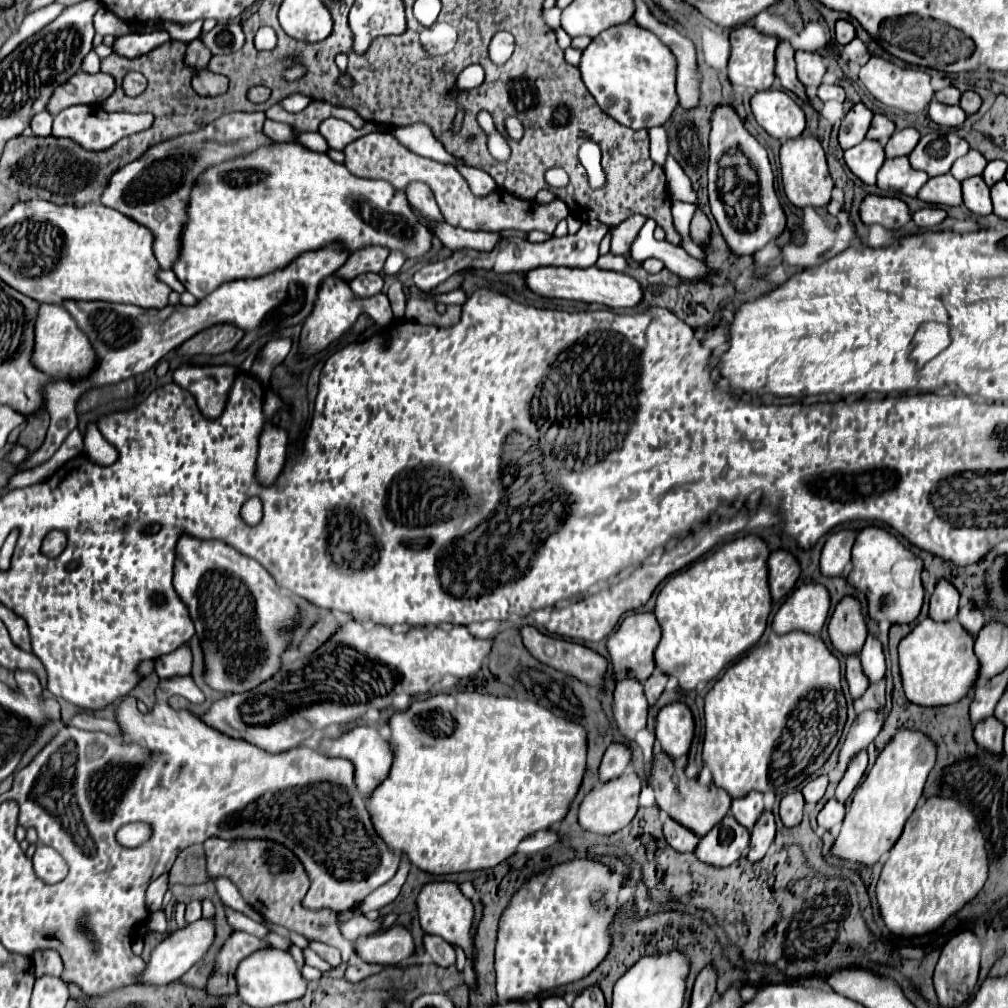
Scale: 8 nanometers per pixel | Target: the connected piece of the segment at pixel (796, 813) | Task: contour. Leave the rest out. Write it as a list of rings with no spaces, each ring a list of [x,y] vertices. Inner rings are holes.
[[[800,790],[786,794],[780,802],[780,820],[784,822],[784,826],[800,824],[802,808],[804,808],[804,796]]]

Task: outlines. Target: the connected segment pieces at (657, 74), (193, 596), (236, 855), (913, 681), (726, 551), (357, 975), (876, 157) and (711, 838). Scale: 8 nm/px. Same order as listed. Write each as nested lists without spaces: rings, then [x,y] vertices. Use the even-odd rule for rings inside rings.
[[[634,22],[612,26],[592,38],[582,50],[578,70],[596,104],[622,126],[634,130],[662,126],[678,104],[672,52],[650,30]]]
[[[182,534],[176,544],[174,588],[194,618],[196,636],[206,656],[206,682],[210,688],[220,692],[246,692],[278,672],[282,652],[288,644],[286,630],[292,626],[296,606],[256,560],[246,558],[222,540],[198,540]]]
[[[212,836],[204,842],[206,858],[208,858],[208,874],[210,878],[226,876],[230,878],[236,888],[240,890],[242,898],[256,908],[266,920],[280,924],[292,932],[298,932],[306,936],[308,940],[320,940],[326,942],[342,952],[344,962],[354,962],[354,950],[348,940],[342,938],[338,924],[336,924],[336,912],[330,908],[310,910],[302,906],[302,898],[308,892],[310,880],[308,874],[300,862],[300,858],[286,846],[274,840],[220,840],[218,836]]]
[[[930,618],[922,620],[906,638],[900,640],[900,678],[904,696],[908,702],[918,706],[946,706],[964,698],[978,672],[978,662],[974,656],[974,636],[970,636],[958,620],[954,622],[934,622]]]
[[[756,536],[734,538],[722,548],[706,554],[704,560],[694,562],[692,566],[676,572],[658,592],[654,616],[662,628],[662,638],[654,650],[656,670],[678,678],[680,690],[696,690],[700,682],[710,682],[716,678],[728,664],[732,664],[740,654],[750,650],[760,636],[764,634],[766,620],[772,608],[770,590],[766,586],[766,544]]]
[[[354,962],[346,970],[346,980],[350,982],[360,982],[372,974],[378,974],[382,970],[380,964],[368,964],[368,962]]]
[[[864,140],[856,144],[854,148],[848,148],[844,152],[844,160],[852,174],[856,174],[864,184],[874,186],[876,184],[876,172],[884,164],[884,148],[880,142]]]
[[[730,814],[700,840],[696,856],[700,862],[716,868],[726,868],[740,860],[750,846],[750,832],[744,826],[738,826]]]

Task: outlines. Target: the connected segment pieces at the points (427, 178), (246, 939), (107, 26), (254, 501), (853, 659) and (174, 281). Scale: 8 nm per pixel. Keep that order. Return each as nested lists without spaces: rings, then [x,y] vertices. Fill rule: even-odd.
[[[370,132],[344,148],[344,166],[362,178],[386,180],[394,186],[394,190],[406,190],[410,182],[424,182],[434,192],[434,198],[444,214],[444,220],[452,226],[464,230],[542,230],[553,235],[556,224],[568,216],[568,208],[562,200],[556,198],[550,204],[536,204],[532,200],[514,198],[506,190],[496,190],[490,196],[478,198],[470,192],[466,180],[452,164],[440,164],[432,158],[424,158],[420,154],[404,148],[390,132]]]
[[[234,932],[224,946],[220,948],[216,960],[214,960],[214,972],[206,984],[206,990],[210,994],[236,994],[236,982],[234,982],[234,970],[238,962],[259,950],[262,946],[268,946],[266,941],[254,937],[246,932]]]
[[[100,8],[96,12],[94,28],[96,28],[96,34],[100,34],[100,36],[112,34],[114,38],[118,38],[118,36],[124,36],[124,34],[130,34],[128,22],[122,22],[114,14],[110,14],[110,10],[106,10],[106,8]]]
[[[252,496],[252,498],[248,498],[246,502],[244,502],[244,506],[242,506],[242,518],[250,524],[250,526],[254,526],[254,524],[258,524],[260,522],[260,518],[262,518],[262,500],[258,498],[258,496]]]
[[[848,656],[848,660],[846,660],[846,684],[848,684],[852,700],[858,700],[868,688],[866,676],[860,670],[858,656]]]
[[[160,270],[160,272],[158,272],[158,278],[160,278],[162,282],[166,282],[166,284],[168,284],[172,290],[176,290],[178,294],[182,294],[182,292],[186,290],[184,284],[176,278],[176,274],[174,274],[172,270]]]

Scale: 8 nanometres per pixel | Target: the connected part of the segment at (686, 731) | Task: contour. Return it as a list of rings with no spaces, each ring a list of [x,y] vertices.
[[[668,704],[664,706],[656,716],[656,728],[654,728],[656,740],[662,746],[662,752],[668,754],[676,768],[684,768],[686,754],[694,736],[694,718],[690,710],[680,704]]]

